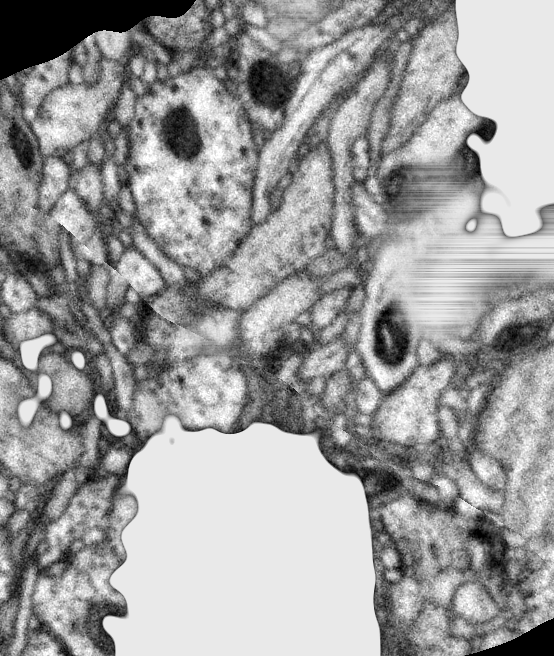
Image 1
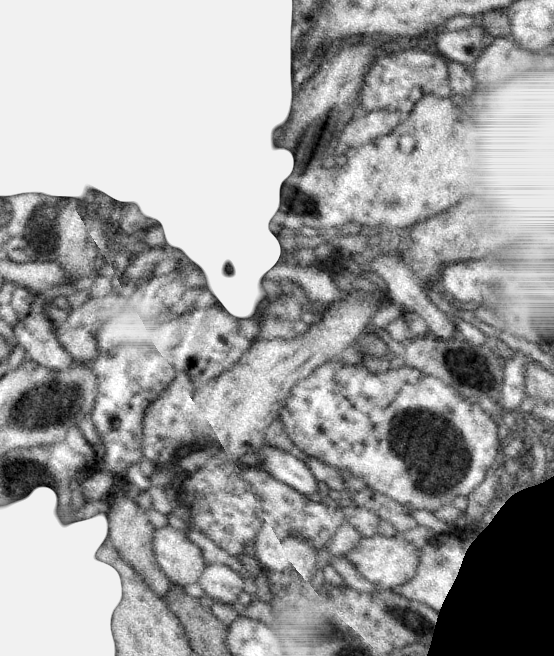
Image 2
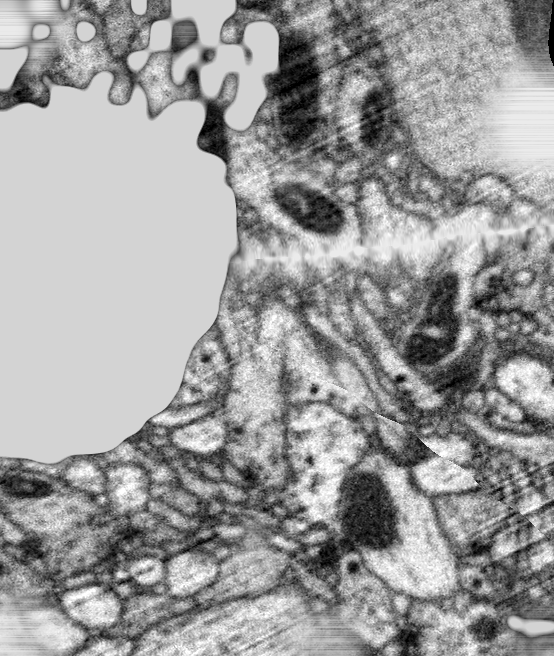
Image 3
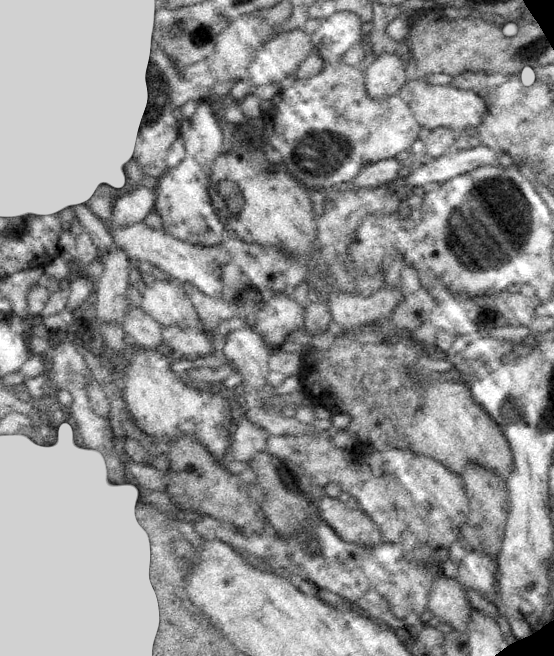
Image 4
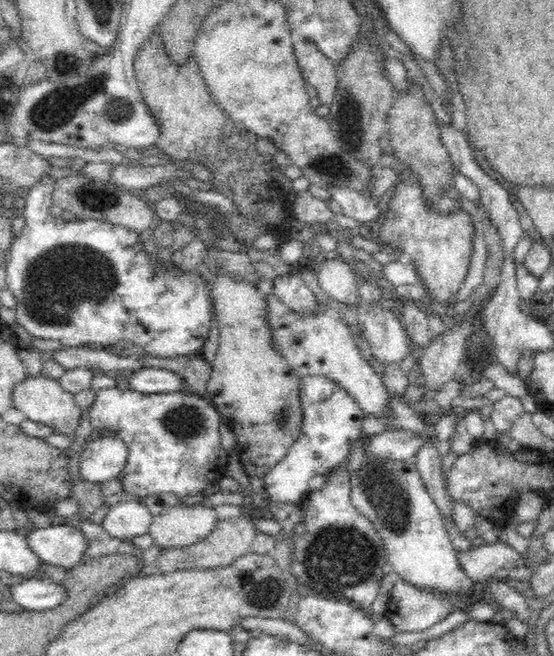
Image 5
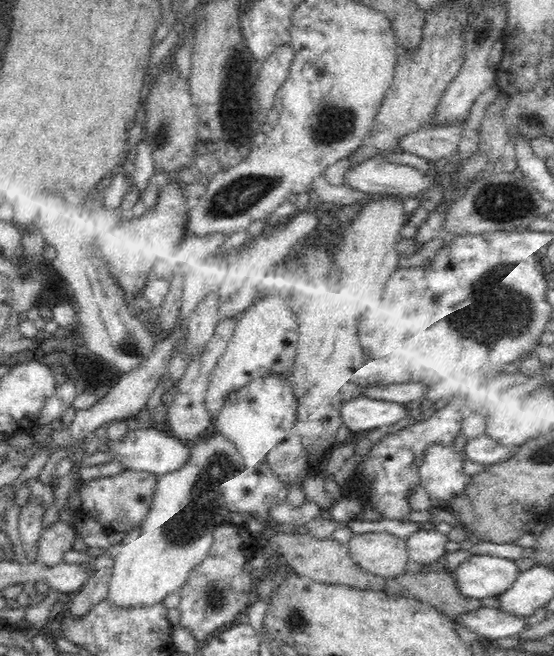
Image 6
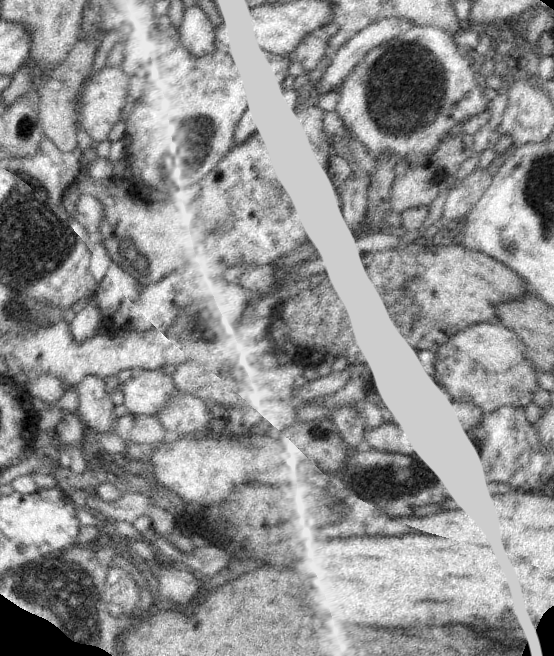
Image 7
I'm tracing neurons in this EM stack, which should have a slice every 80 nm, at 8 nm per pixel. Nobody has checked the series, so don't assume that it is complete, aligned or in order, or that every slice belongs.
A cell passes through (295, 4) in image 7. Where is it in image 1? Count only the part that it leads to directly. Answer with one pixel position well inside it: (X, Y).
(71, 115)

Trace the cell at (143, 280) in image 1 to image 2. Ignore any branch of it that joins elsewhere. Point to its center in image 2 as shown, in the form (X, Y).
(296, 474)

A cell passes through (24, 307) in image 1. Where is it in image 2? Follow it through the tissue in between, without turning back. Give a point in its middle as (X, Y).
(220, 583)

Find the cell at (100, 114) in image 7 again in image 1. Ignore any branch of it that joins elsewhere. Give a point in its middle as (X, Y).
(29, 332)

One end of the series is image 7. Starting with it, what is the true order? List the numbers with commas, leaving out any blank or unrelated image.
7, 4, 5, 2, 6, 3, 1

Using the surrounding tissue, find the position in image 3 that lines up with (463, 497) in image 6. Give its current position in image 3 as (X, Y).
(104, 527)

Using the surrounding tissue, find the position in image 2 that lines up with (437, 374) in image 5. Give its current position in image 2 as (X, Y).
(64, 282)

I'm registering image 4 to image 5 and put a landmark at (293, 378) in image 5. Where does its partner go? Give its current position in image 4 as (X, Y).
(243, 239)

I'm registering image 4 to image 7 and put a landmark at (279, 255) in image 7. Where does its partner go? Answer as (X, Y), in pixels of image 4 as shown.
(346, 296)

